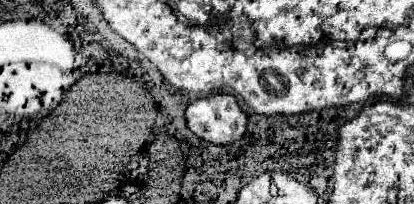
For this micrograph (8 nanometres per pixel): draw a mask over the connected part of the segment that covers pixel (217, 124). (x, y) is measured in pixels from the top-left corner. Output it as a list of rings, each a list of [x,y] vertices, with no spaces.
[[[212,94],[208,98],[200,98],[186,108],[188,128],[202,140],[210,144],[230,144],[240,140],[246,134],[248,116],[240,110],[236,98],[232,94]]]

